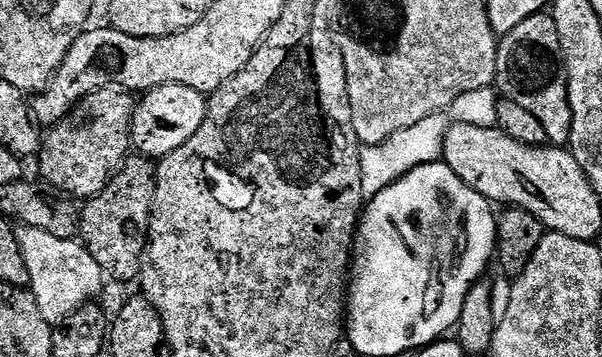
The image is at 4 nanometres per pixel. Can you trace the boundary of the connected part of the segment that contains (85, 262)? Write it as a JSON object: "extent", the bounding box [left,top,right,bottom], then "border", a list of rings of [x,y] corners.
{"extent":[16,225,106,328],"border":[[[21,225],[16,226],[16,235],[18,248],[22,248],[22,260],[26,260],[26,272],[30,272],[30,289],[38,304],[38,312],[42,312],[42,317],[53,328],[59,326],[66,320],[66,316],[70,316],[78,308],[89,305],[90,300],[99,299],[96,297],[99,296],[104,282],[106,283],[106,275],[94,260],[94,256],[90,256],[83,241],[50,236],[50,232],[42,232],[38,228]]]}

